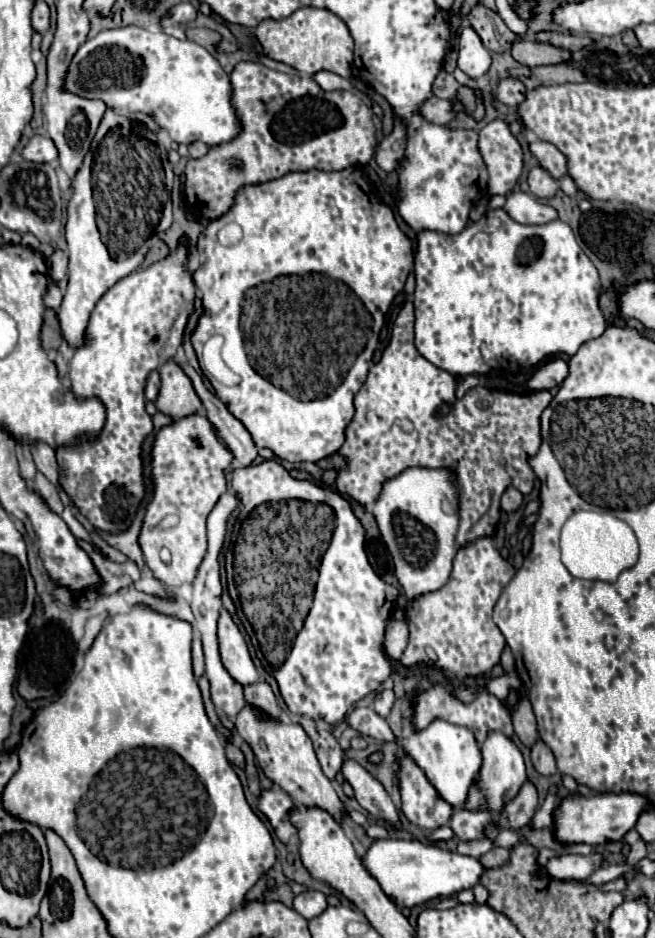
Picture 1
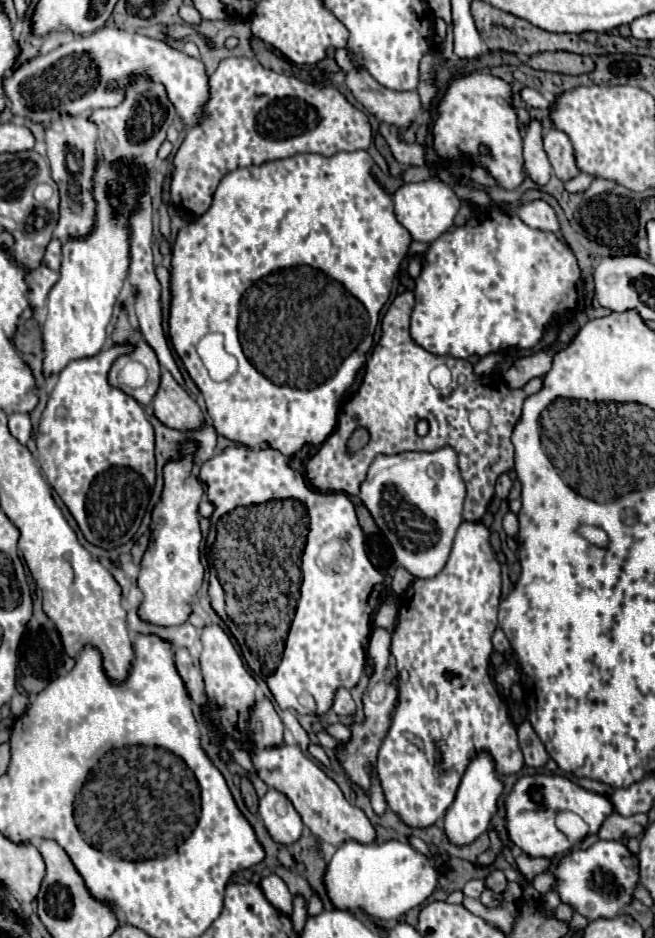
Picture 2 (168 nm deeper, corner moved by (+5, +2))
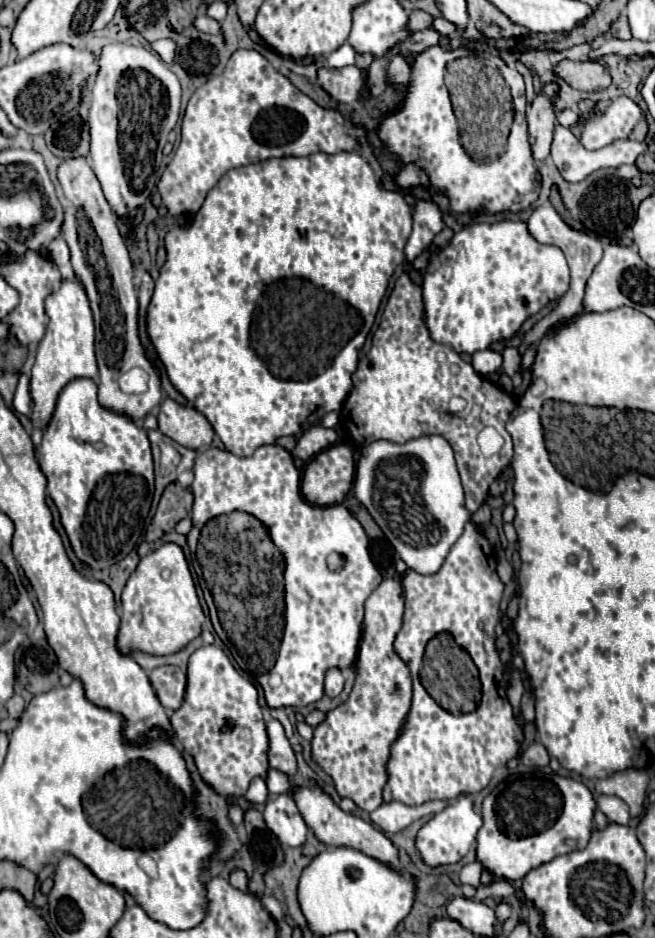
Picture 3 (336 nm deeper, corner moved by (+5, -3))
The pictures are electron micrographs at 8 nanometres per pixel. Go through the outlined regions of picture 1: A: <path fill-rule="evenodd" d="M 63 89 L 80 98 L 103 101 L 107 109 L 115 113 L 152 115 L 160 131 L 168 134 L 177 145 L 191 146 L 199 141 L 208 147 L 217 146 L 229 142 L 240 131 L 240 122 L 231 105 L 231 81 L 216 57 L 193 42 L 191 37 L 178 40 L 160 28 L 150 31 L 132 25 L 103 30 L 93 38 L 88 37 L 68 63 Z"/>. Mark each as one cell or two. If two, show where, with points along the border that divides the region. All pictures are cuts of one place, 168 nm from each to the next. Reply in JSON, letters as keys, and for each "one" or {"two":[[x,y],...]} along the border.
{"A":"one"}

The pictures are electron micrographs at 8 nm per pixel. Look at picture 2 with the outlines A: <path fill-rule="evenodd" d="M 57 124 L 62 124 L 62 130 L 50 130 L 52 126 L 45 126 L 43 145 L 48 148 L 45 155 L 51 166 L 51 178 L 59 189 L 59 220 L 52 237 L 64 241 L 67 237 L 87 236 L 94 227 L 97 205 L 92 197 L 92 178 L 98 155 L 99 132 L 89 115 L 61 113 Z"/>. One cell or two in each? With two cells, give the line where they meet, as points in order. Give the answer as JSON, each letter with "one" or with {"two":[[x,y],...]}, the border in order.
{"A":"one"}

